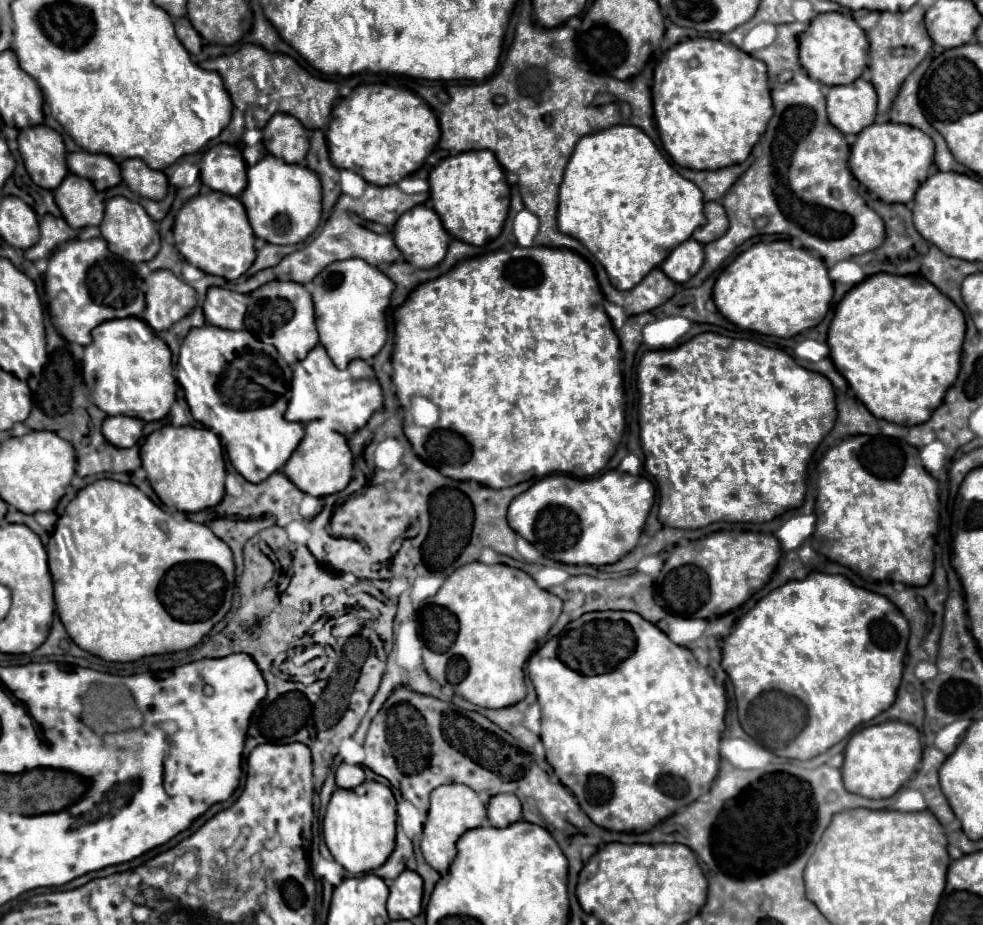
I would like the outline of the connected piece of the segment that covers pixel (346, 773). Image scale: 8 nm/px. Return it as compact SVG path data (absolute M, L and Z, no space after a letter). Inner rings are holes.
M343 762L343 764L339 764L335 778L337 778L339 788L351 790L351 788L357 788L365 780L365 772L361 766L351 766L351 764Z

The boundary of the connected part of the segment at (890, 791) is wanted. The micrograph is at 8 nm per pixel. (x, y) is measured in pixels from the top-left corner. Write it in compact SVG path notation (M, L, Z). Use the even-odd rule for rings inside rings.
M889 720L875 726L865 726L857 730L845 746L843 762L843 782L853 794L865 798L889 798L893 796L917 770L921 762L923 744L915 726L899 720Z

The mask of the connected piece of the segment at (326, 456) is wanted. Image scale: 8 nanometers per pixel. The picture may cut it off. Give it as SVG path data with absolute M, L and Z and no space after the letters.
M311 420L309 424L305 424L305 438L287 460L283 472L305 494L323 498L341 492L353 476L353 454L347 446L347 438L339 432L333 432L323 420Z

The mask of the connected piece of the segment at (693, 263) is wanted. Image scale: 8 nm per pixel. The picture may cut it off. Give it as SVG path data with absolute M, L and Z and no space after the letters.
M689 238L683 244L679 244L661 264L661 270L673 280L673 282L687 282L691 276L699 272L703 264L703 244Z

